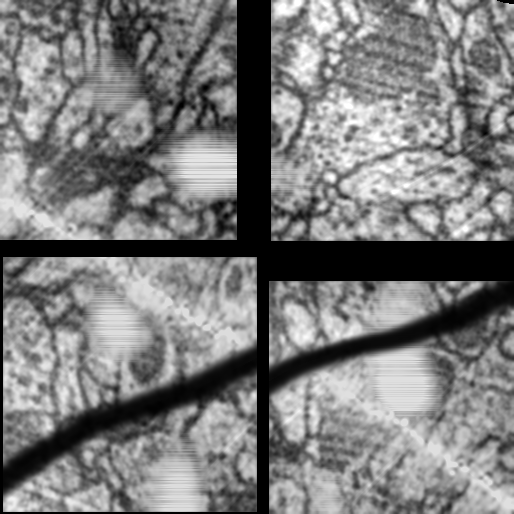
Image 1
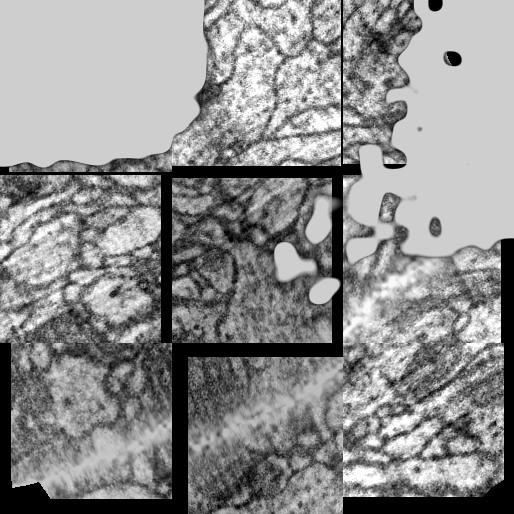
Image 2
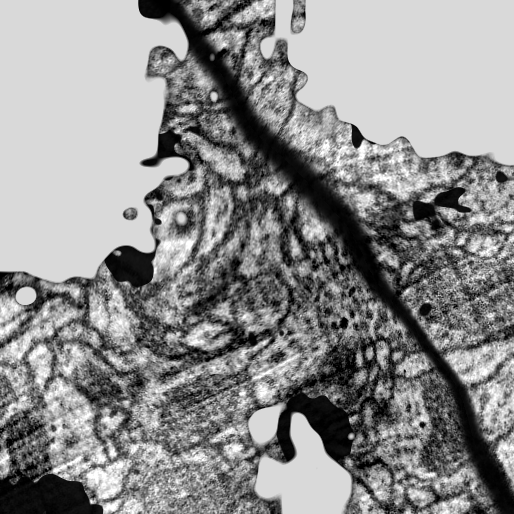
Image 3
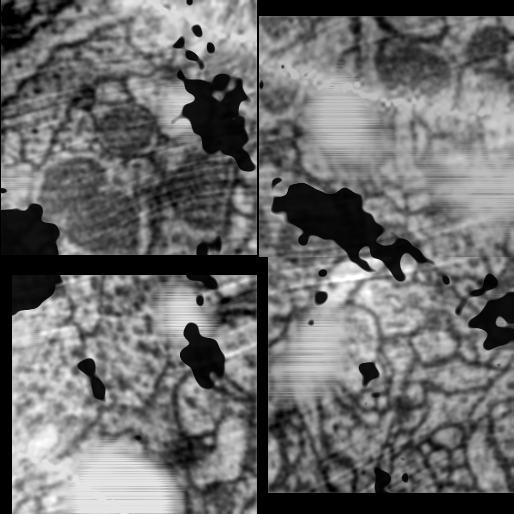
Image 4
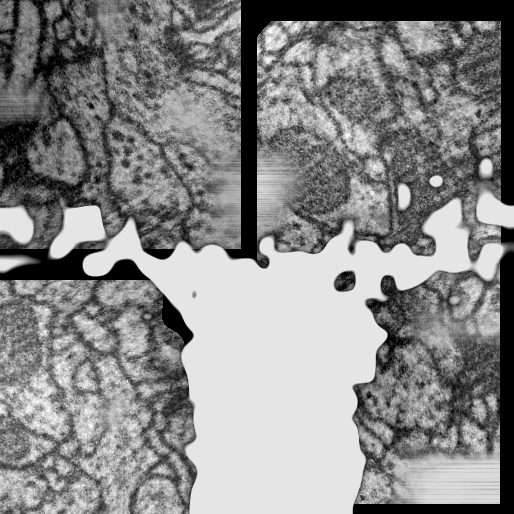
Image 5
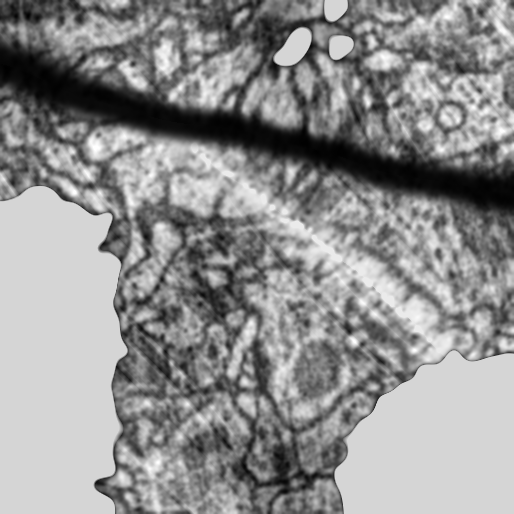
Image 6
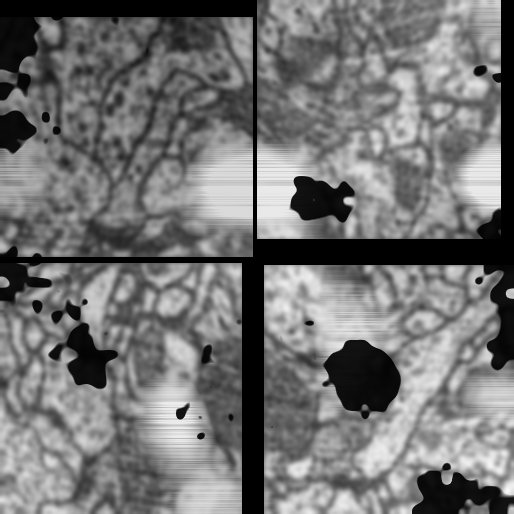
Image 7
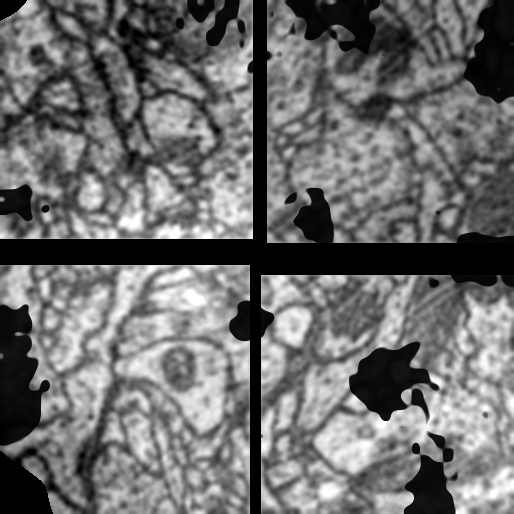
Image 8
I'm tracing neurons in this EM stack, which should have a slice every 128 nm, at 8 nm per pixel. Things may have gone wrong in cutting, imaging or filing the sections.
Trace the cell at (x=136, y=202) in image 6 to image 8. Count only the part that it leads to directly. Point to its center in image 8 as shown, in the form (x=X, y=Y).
(x=221, y=316)

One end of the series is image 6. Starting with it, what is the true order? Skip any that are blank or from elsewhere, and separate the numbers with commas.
6, 1, 8, 3, 2, 7, 5, 4

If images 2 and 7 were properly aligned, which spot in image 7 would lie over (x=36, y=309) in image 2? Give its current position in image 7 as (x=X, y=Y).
(x=113, y=453)

